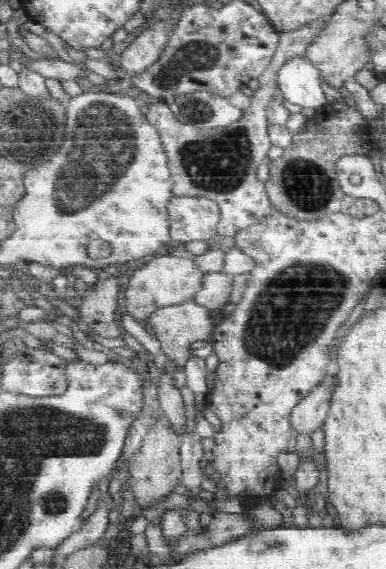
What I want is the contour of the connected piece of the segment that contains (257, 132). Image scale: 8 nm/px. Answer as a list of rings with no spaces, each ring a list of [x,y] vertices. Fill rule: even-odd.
[[[319,17],[313,23],[309,23],[305,27],[299,27],[295,31],[280,32],[275,55],[272,57],[269,67],[266,67],[264,73],[258,77],[259,88],[256,91],[248,91],[250,93],[250,105],[242,110],[242,116],[237,121],[229,125],[223,125],[213,131],[204,128],[191,129],[189,124],[185,125],[185,123],[181,123],[175,118],[174,113],[165,101],[151,101],[145,107],[146,118],[159,133],[163,148],[165,148],[165,154],[167,154],[167,164],[169,164],[169,171],[171,172],[171,178],[173,178],[173,189],[171,189],[173,196],[204,197],[216,203],[220,209],[220,220],[216,229],[218,236],[232,238],[237,230],[256,224],[257,221],[262,220],[262,217],[275,211],[274,205],[266,194],[266,185],[257,178],[257,169],[259,169],[263,159],[267,158],[267,151],[272,147],[268,135],[267,105],[272,102],[273,95],[277,93],[279,69],[293,57],[304,55],[312,39],[323,29],[326,23],[327,18]]]

